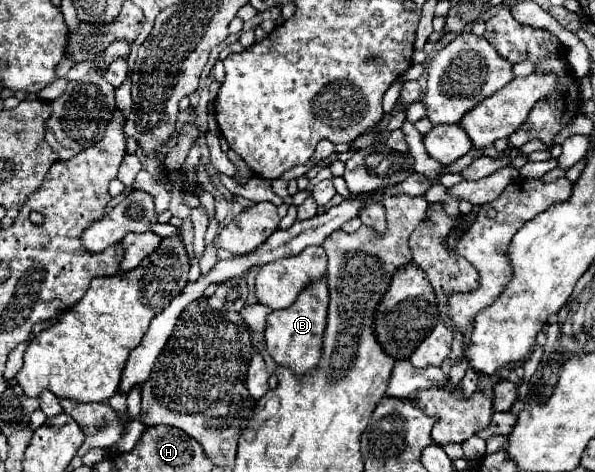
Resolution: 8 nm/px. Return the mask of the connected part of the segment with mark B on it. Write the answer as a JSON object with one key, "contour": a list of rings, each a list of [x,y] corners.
{"contour":[[[318,279],[314,283],[308,283],[288,309],[272,311],[266,317],[266,331],[264,331],[266,349],[270,351],[270,355],[278,365],[286,365],[296,375],[304,375],[318,363],[324,339],[326,309],[328,309],[328,287],[324,279]]]}

